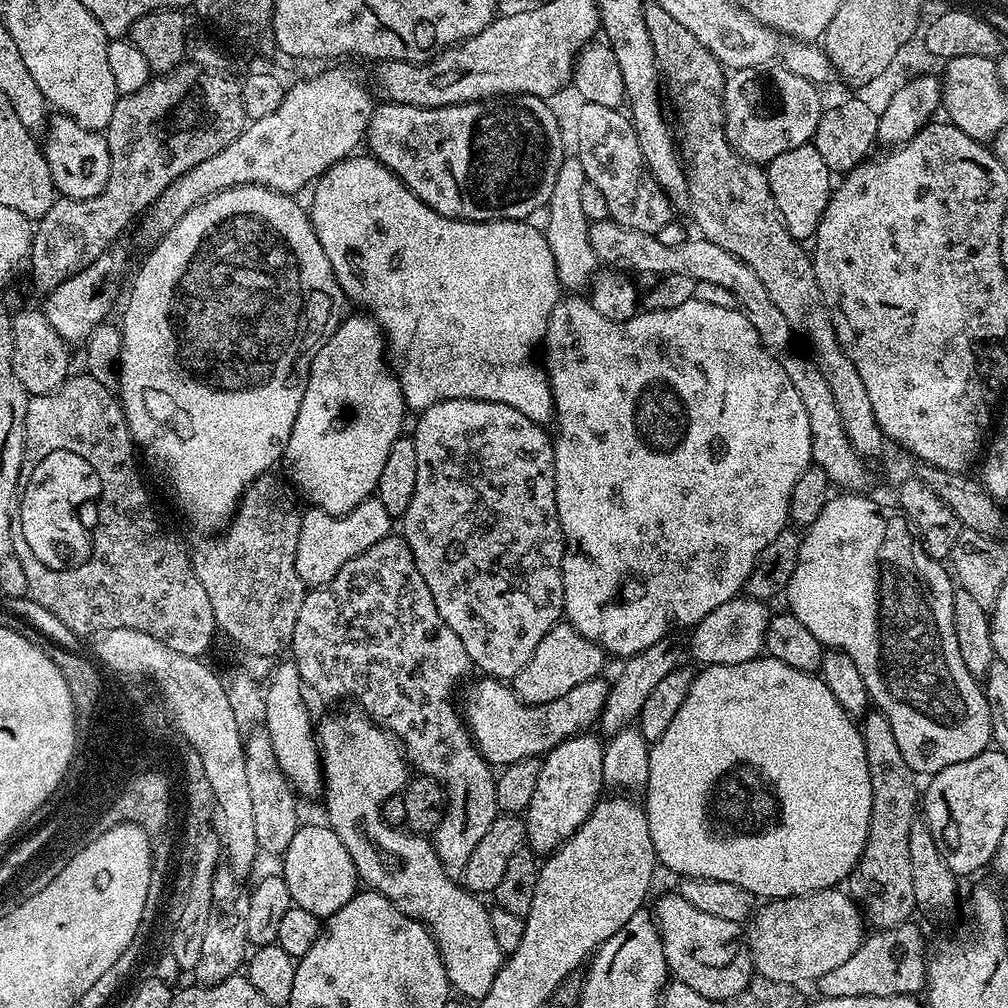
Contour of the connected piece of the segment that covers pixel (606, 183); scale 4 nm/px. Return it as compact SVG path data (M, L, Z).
M586 103L579 107L574 154L582 162L582 170L586 170L588 183L598 186L605 196L610 219L630 226L630 230L653 234L660 231L674 220L674 209L644 161L631 119L620 108Z

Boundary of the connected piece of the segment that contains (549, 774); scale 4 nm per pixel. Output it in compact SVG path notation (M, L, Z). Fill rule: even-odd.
M577 734L563 740L544 753L540 760L534 798L530 798L530 806L526 810L526 844L537 854L551 854L562 847L572 837L574 830L578 830L578 826L590 818L605 791L602 774L604 744L599 735L584 735Z

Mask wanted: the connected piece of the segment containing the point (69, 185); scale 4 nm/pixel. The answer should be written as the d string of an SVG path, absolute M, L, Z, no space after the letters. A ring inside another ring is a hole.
M56 114L47 121L42 147L56 191L63 199L85 200L106 190L106 182L110 178L110 150L103 131L89 132L70 117Z

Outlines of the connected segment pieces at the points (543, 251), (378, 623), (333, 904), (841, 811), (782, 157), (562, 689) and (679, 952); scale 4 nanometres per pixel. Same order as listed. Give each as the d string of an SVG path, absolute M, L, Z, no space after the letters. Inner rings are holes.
M353 154L346 160L340 160L330 170L326 170L324 175L316 181L312 192L312 208L310 207L310 219L314 226L314 234L318 234L318 242L322 242L322 250L326 250L326 258L330 258L330 266L334 270L334 278L338 282L338 286L343 290L345 297L349 301L352 300L357 304L357 309L366 310L367 315L376 321L381 333L386 341L386 356L390 361L390 367L396 377L396 381L400 384L400 389L404 395L405 405L412 410L423 410L434 406L439 400L485 400L486 402L498 402L510 406L514 410L518 410L522 414L526 414L526 418L530 418L535 424L548 426L553 423L554 413L552 411L552 391L548 385L548 373L544 371L543 363L538 359L538 353L541 351L544 335L548 329L550 322L550 314L554 310L556 303L562 299L562 289L560 287L560 279L556 273L556 263L554 262L554 254L548 245L548 239L545 238L543 231L539 227L535 228L532 222L528 220L455 220L454 218L446 218L442 214L438 214L430 206L426 206L426 202L422 202L416 197L411 190L395 176L385 164L373 158L371 155Z
M389 534L386 538L382 538L382 542L374 542L374 546L370 546L370 550L362 550L362 554L358 554L358 558L350 558L350 562L346 562L342 566L342 570L338 570L338 574L334 574L334 578L330 578L330 582L305 591L302 610L298 610L298 622L294 622L291 652L292 660L296 663L296 672L300 675L302 683L309 684L324 700L344 700L347 696L352 700L357 700L360 703L357 704L359 711L372 719L375 724L388 729L404 745L404 755L409 765L415 771L417 768L420 771L417 773L421 777L437 781L444 789L446 797L444 817L436 825L430 839L446 874L453 878L463 877L466 862L470 862L470 854L474 854L474 846L478 846L478 841L486 834L486 830L490 830L490 826L498 815L496 776L493 765L484 759L484 755L477 750L476 744L472 741L472 733L468 731L468 725L458 707L458 696L456 700L456 687L460 683L463 685L469 679L469 677L467 678L468 671L473 671L472 659L470 654L466 654L466 646L462 646L458 634L454 634L454 630L450 630L450 626L446 626L446 622L442 622L442 614L438 614L438 606L434 606L434 598L430 598L430 590L426 586L426 582L422 582L422 574L418 574L414 554L410 554L410 546L404 541L403 535Z
M327 823L307 824L296 829L294 838L290 838L290 846L282 854L282 875L286 886L290 886L290 898L295 907L327 918L342 910L342 906L346 906L346 902L350 902L350 898L356 895L356 867L350 858L350 850L342 846L342 838L338 838L338 834L334 834Z
M771 654L737 665L704 666L699 671L693 675L690 694L686 694L666 734L650 744L646 811L657 861L663 867L665 864L670 871L677 872L677 877L693 876L718 882L734 882L734 886L742 886L742 890L750 890L753 896L767 898L769 901L843 885L856 868L866 846L872 809L870 770L866 766L864 738L857 721L848 716L842 706L838 706L834 694L830 694L819 675L794 670L794 666L786 666L786 662L776 660Z
M809 142L795 150L786 150L786 154L778 154L778 158L766 165L766 171L770 194L774 194L774 202L782 214L786 230L790 230L794 240L811 241L834 191L834 174L826 166L822 154L818 154L815 143Z
M561 622L554 625L546 638L542 638L542 642L538 642L534 658L530 658L526 666L522 666L522 670L512 677L510 684L527 704L554 702L554 698L562 698L562 694L574 690L574 686L582 686L582 682L597 679L603 673L600 671L604 668L604 659L604 649L578 634L572 624Z
M672 890L669 896L664 896L657 902L656 908L654 907L654 916L658 921L660 930L660 941L662 942L662 950L666 954L666 962L668 963L669 973L679 983L690 986L690 990L698 990L698 994L702 994L702 998L710 998L711 1000L729 1000L734 998L742 990L746 990L746 986L754 979L754 969L751 958L751 950L746 939L746 932L741 925L734 922L726 922L726 918L714 918L711 914L706 914L702 910L694 910L694 906L690 906L690 902L686 902L686 898L682 898L679 891Z

